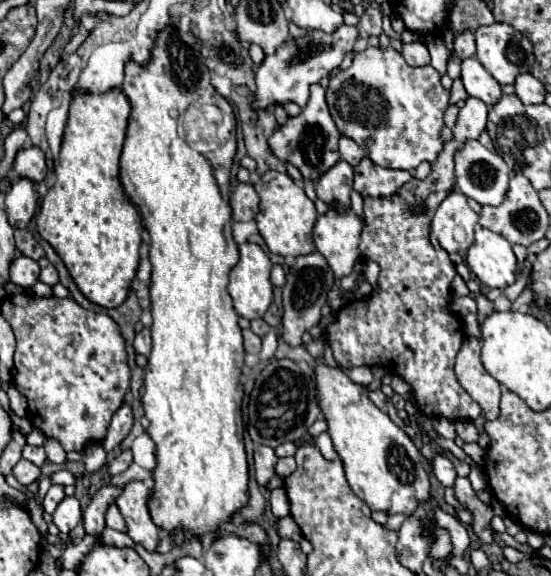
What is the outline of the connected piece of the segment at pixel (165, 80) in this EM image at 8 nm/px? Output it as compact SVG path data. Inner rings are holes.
M174 22L172 26L164 26L154 42L152 48L152 56L146 64L138 64L138 62L126 62L126 76L124 76L124 84L122 84L122 92L126 94L126 98L130 100L132 112L130 112L130 120L128 120L128 132L126 132L126 142L124 142L124 150L120 156L120 182L124 186L124 192L128 196L128 200L138 208L144 226L150 234L150 262L152 262L152 282L150 282L150 298L152 298L152 352L148 356L148 366L146 370L146 378L144 378L144 396L142 396L142 406L144 406L144 414L150 420L148 426L148 436L154 440L156 444L156 468L152 470L152 478L154 478L154 486L148 498L148 512L152 516L152 522L166 530L166 532L184 532L186 540L190 538L198 538L202 540L206 534L218 534L222 530L222 524L226 524L238 510L242 510L248 504L248 460L246 460L246 450L244 450L244 422L242 422L242 396L244 396L244 388L240 382L242 376L242 366L244 366L244 346L242 346L242 328L238 326L238 314L232 306L232 298L228 294L228 274L230 270L236 266L238 262L238 244L232 238L232 208L230 204L222 198L218 182L214 178L214 170L210 160L204 154L212 154L220 148L224 148L230 138L236 138L236 120L233 113L232 106L226 98L220 96L214 86L212 86L212 70L206 66L206 54L202 48L202 42L190 32L190 30L180 30L180 24ZM185 110L181 115L181 121L184 123L187 131L186 141L193 146L190 148L176 132L176 118L177 112Z

